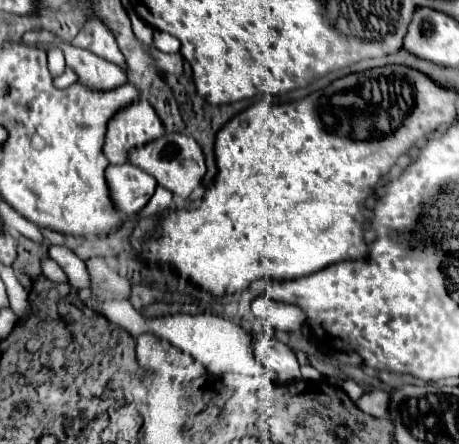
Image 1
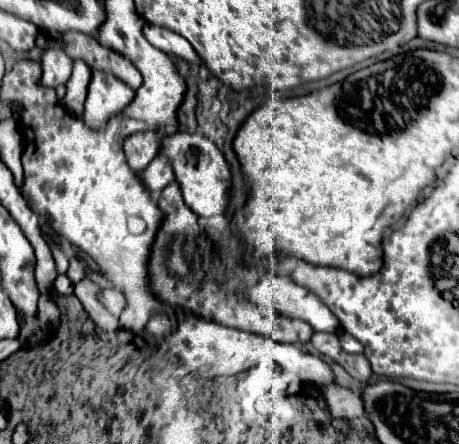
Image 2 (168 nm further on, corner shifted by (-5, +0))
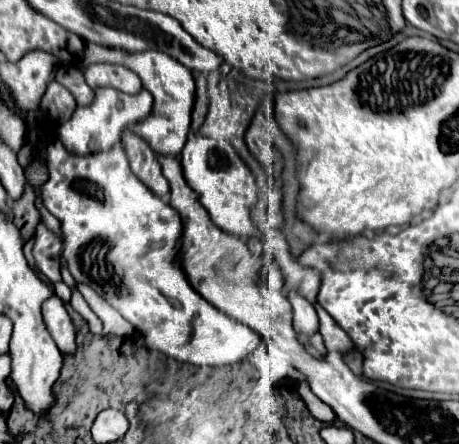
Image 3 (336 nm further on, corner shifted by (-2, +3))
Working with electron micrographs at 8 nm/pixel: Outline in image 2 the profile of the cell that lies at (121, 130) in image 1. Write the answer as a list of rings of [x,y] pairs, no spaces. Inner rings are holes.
[[[155,131],[131,135],[125,143],[127,163],[133,167],[133,171],[143,171],[153,161],[157,151],[159,151],[159,139]]]

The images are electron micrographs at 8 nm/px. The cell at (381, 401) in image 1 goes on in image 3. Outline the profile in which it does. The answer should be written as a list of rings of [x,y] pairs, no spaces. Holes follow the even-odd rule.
[[[298,382],[298,394],[302,396],[302,400],[306,402],[310,414],[322,422],[334,422],[336,420],[336,414],[332,414],[332,408],[328,408],[320,398],[316,398],[312,394],[312,390],[308,388],[308,382]]]

